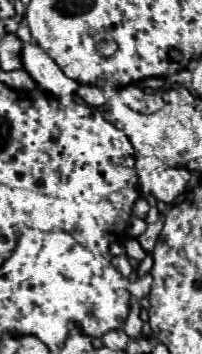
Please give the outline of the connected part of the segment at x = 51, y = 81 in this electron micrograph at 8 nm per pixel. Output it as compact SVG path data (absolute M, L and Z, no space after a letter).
M26 43L22 47L20 63L28 77L38 85L38 89L52 97L72 95L78 89L78 83L66 77L36 43Z

